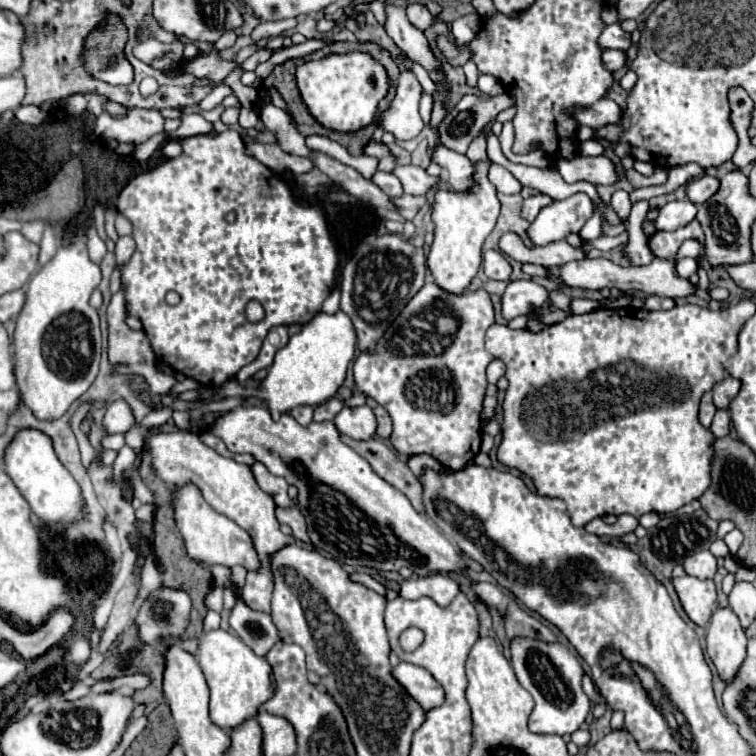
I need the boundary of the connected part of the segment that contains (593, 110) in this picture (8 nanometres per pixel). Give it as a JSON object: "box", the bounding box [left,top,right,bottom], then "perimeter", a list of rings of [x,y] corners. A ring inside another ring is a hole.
{"box":[578,99,622,129],"perimeter":[[[600,99],[594,107],[588,107],[586,111],[578,111],[578,121],[582,125],[588,125],[590,129],[602,129],[606,125],[618,123],[622,117],[620,107],[612,99]]]}

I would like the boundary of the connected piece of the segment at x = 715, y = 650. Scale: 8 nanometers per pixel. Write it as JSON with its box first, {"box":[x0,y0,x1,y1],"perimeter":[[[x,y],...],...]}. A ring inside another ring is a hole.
{"box":[708,607,746,683],"perimeter":[[[718,607],[710,619],[708,627],[708,655],[716,665],[716,671],[724,683],[730,683],[744,659],[746,659],[746,641],[742,625],[730,607]]]}

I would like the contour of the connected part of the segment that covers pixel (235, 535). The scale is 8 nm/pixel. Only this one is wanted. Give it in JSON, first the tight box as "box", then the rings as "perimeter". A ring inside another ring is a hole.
{"box":[174,485,258,571],"perimeter":[[[186,485],[174,491],[174,519],[186,541],[188,555],[192,559],[198,559],[202,563],[228,565],[228,567],[244,565],[248,571],[258,569],[258,557],[254,555],[248,533],[242,527],[238,527],[232,519],[228,519],[226,515],[216,513],[204,501],[204,497],[200,495],[200,491],[194,485]]]}

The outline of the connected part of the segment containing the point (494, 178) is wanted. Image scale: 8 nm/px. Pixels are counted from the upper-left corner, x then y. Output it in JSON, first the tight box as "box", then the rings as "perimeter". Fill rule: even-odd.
{"box":[488,165,522,195],"perimeter":[[[490,165],[490,167],[488,167],[488,181],[490,181],[500,193],[508,193],[508,195],[520,193],[520,187],[522,187],[522,185],[514,179],[514,175],[512,175],[508,169],[500,167],[500,165]]]}

